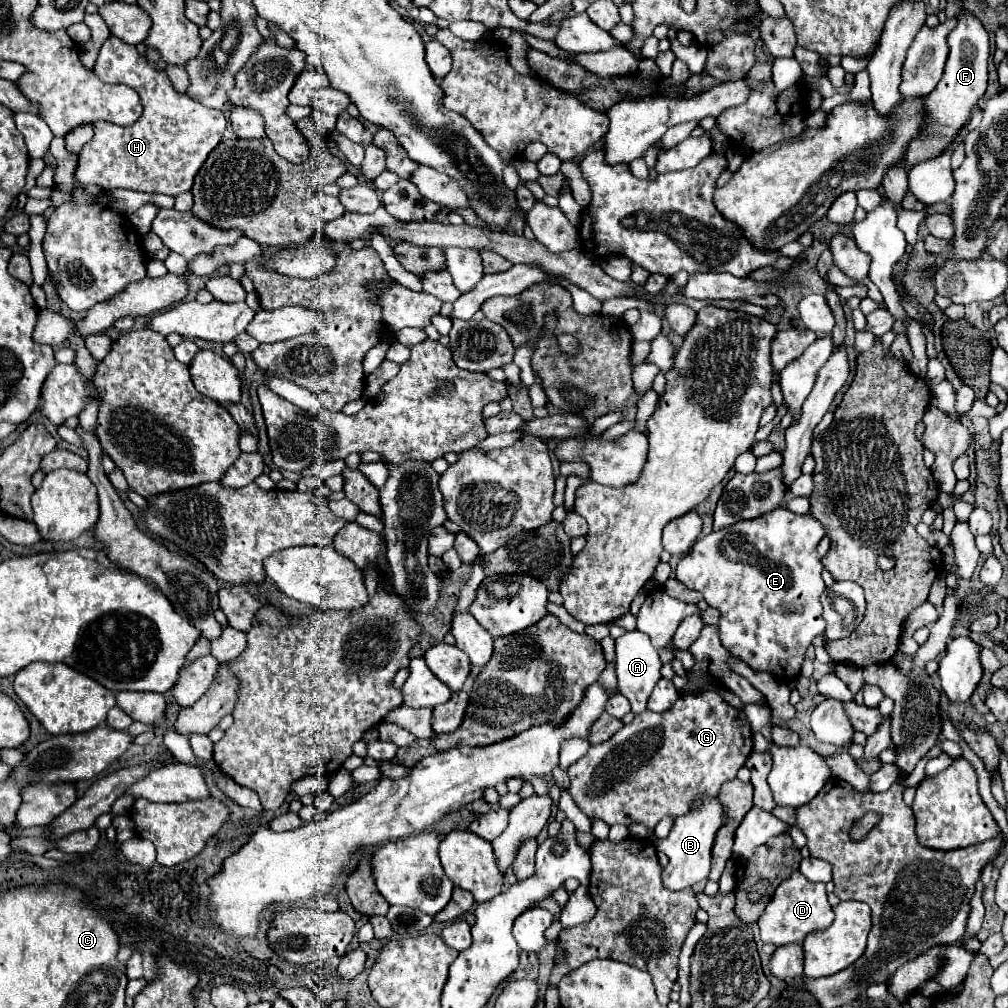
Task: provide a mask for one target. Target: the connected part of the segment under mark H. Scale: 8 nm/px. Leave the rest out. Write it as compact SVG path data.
M109 35L101 45L95 75L103 83L121 83L135 89L141 95L143 113L129 127L105 121L93 125L95 135L81 149L75 173L77 181L83 185L93 183L103 189L135 189L141 193L163 193L171 197L189 191L207 155L223 139L227 127L225 115L219 109L203 107L185 93L175 91L163 69L147 63L135 45L123 43L115 35Z

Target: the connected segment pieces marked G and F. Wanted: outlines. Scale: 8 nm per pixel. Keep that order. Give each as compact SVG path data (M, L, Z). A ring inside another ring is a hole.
M711 691L685 693L669 711L655 713L647 709L635 715L629 725L623 725L623 729L609 741L591 745L587 755L567 769L571 777L569 793L589 819L601 819L607 825L621 823L625 827L643 823L653 831L663 817L679 817L687 813L691 799L697 795L719 795L721 785L737 777L737 771L745 765L751 751L751 727L743 709L727 705Z
M959 9L957 13L957 27L947 37L949 43L949 59L945 65L943 79L925 97L927 107L927 123L917 139L911 141L907 151L907 165L915 165L919 161L931 159L945 151L953 137L959 133L959 129L969 121L971 109L979 101L979 97L987 89L987 61L989 61L989 33L983 27L983 23L967 9Z

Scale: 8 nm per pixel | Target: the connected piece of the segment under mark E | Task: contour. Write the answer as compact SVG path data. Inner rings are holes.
M777 507L767 515L739 521L723 531L713 531L699 539L679 561L677 579L689 589L703 593L705 601L721 611L719 637L733 655L743 659L755 671L769 671L781 679L795 677L799 675L807 647L825 627L819 603L819 595L825 589L821 579L823 565L817 555L817 543L823 535L825 529L809 513L797 515L787 507Z

